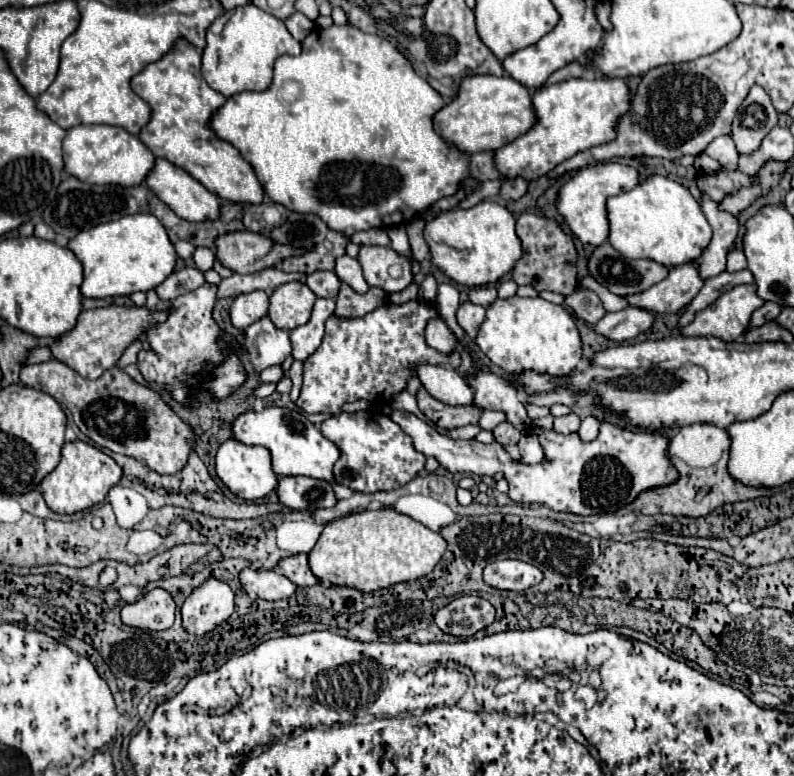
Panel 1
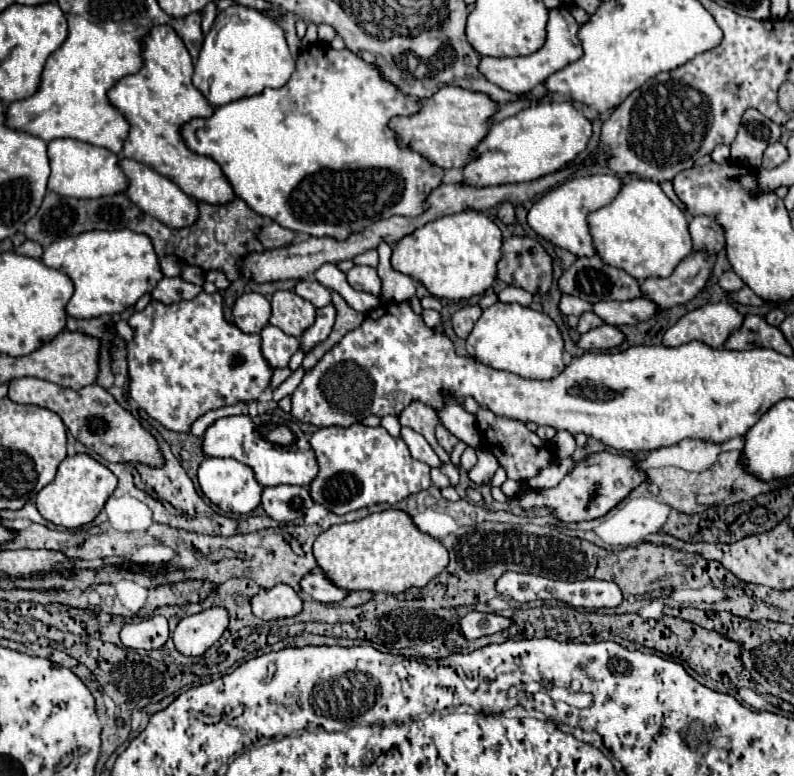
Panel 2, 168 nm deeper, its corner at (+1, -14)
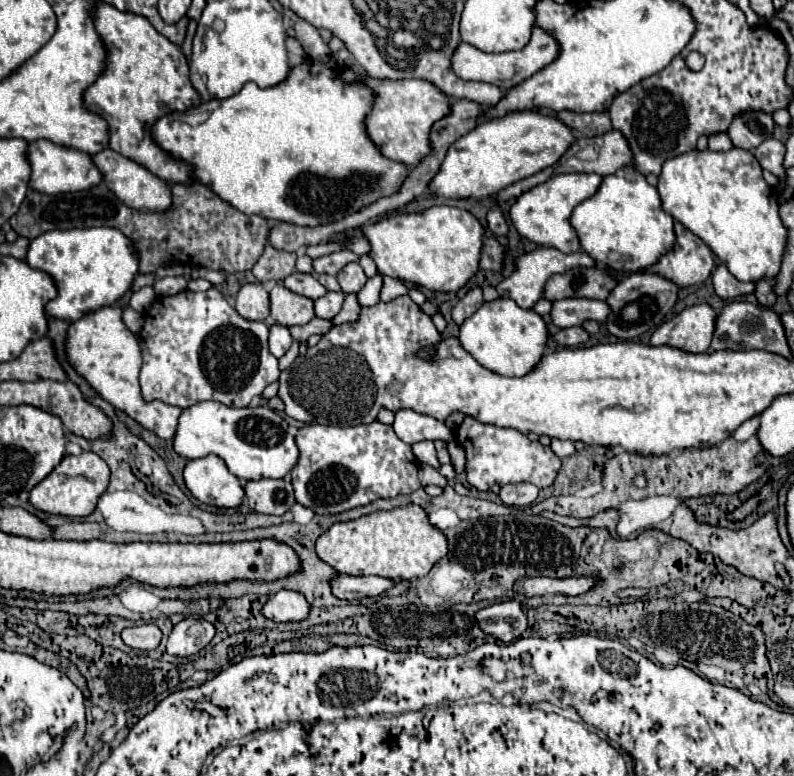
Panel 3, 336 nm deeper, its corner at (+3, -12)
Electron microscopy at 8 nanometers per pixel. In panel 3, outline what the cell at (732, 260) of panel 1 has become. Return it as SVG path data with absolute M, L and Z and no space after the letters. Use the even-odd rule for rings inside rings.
M719 264L713 272L713 288L717 292L717 296L721 298L739 298L739 296L745 296L745 294L751 294L755 290L755 284L753 282L739 282L729 270L727 266Z

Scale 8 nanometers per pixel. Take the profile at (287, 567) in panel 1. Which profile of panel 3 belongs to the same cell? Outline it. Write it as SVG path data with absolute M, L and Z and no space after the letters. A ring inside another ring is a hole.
M335 576L329 586L331 594L341 600L361 600L369 596L379 596L381 592L389 590L395 580L379 578L379 576Z

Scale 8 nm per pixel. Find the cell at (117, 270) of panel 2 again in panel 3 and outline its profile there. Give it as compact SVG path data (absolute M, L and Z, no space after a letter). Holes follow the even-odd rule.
M115 228L51 230L31 240L25 262L31 268L47 272L55 280L59 294L45 310L49 316L67 322L75 322L103 306L113 306L127 290L131 290L139 272L139 258L135 258L131 240Z

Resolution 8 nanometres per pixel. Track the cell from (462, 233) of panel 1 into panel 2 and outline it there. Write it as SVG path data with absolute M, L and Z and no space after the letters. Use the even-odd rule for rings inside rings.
M463 210L459 214L441 216L413 234L395 242L391 266L419 280L431 296L447 300L467 300L483 294L497 278L497 262L501 260L501 230L481 212Z

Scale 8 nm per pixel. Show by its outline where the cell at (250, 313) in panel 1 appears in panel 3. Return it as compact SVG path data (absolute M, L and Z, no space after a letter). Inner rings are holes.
M245 284L235 298L235 310L247 320L263 322L269 316L269 294L263 284Z

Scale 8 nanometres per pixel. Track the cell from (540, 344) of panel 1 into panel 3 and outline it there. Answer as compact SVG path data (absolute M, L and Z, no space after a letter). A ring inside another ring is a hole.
M497 298L485 302L471 318L461 326L461 346L487 370L503 376L523 376L531 372L531 366L543 358L547 348L547 326L535 310L523 310L511 298Z

